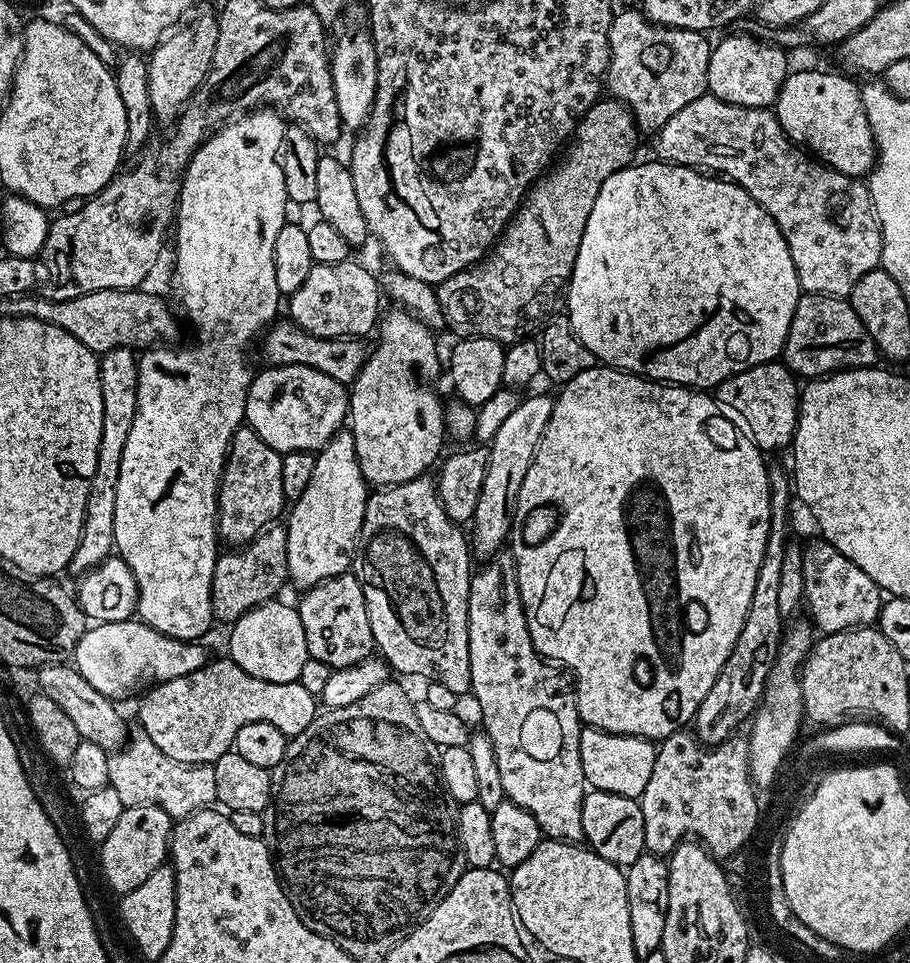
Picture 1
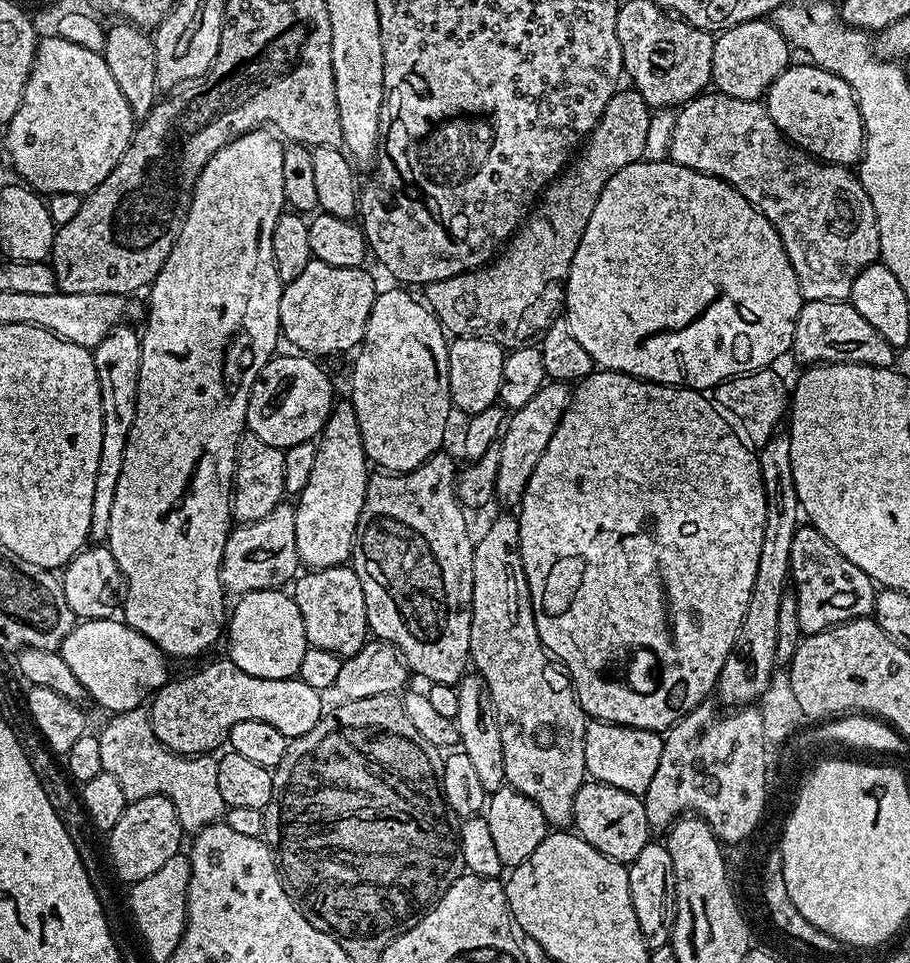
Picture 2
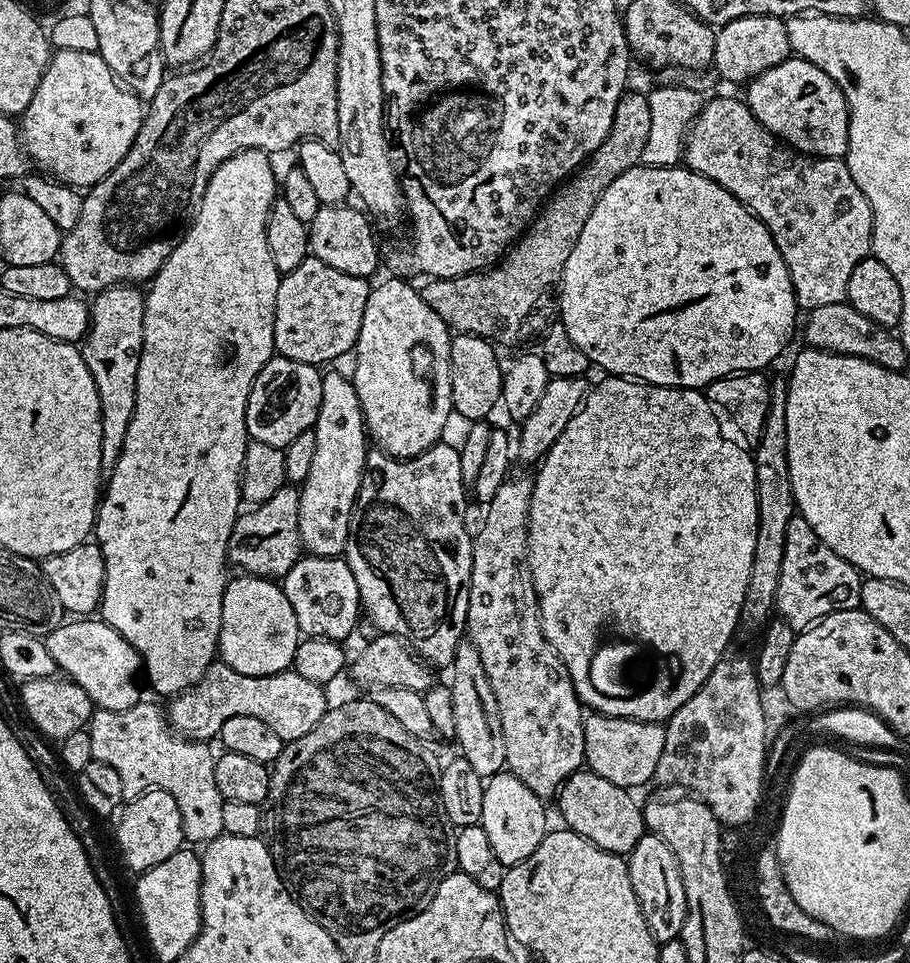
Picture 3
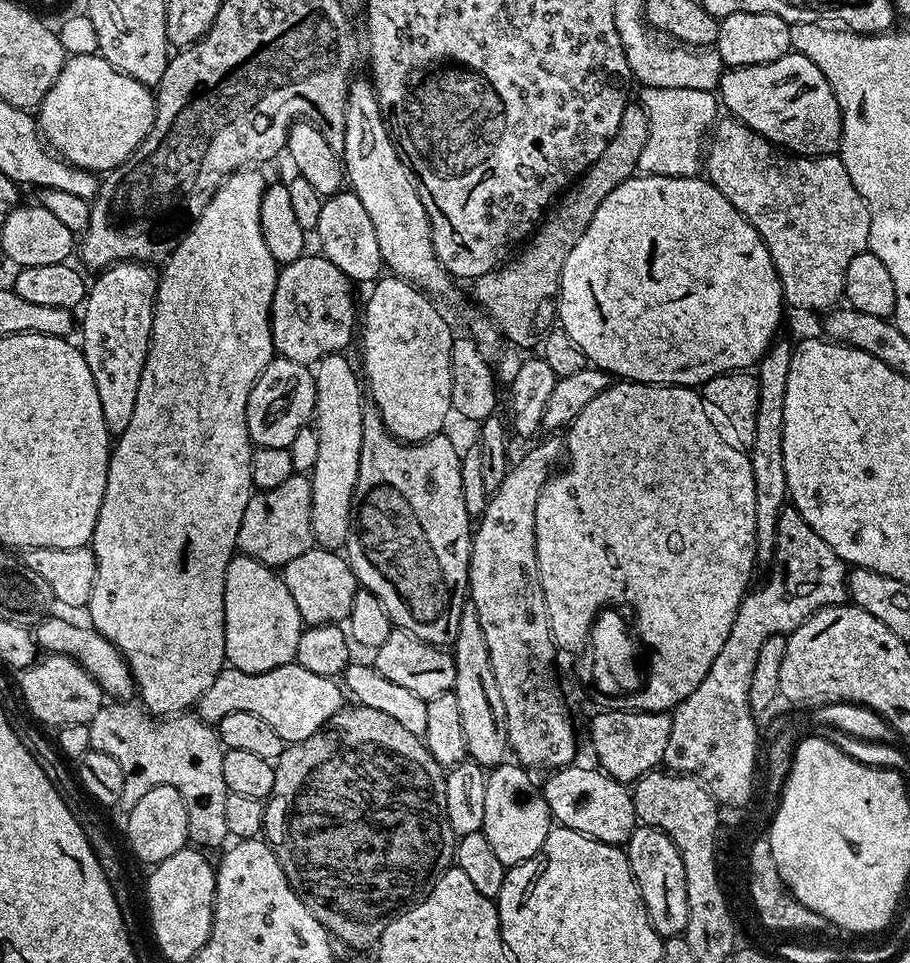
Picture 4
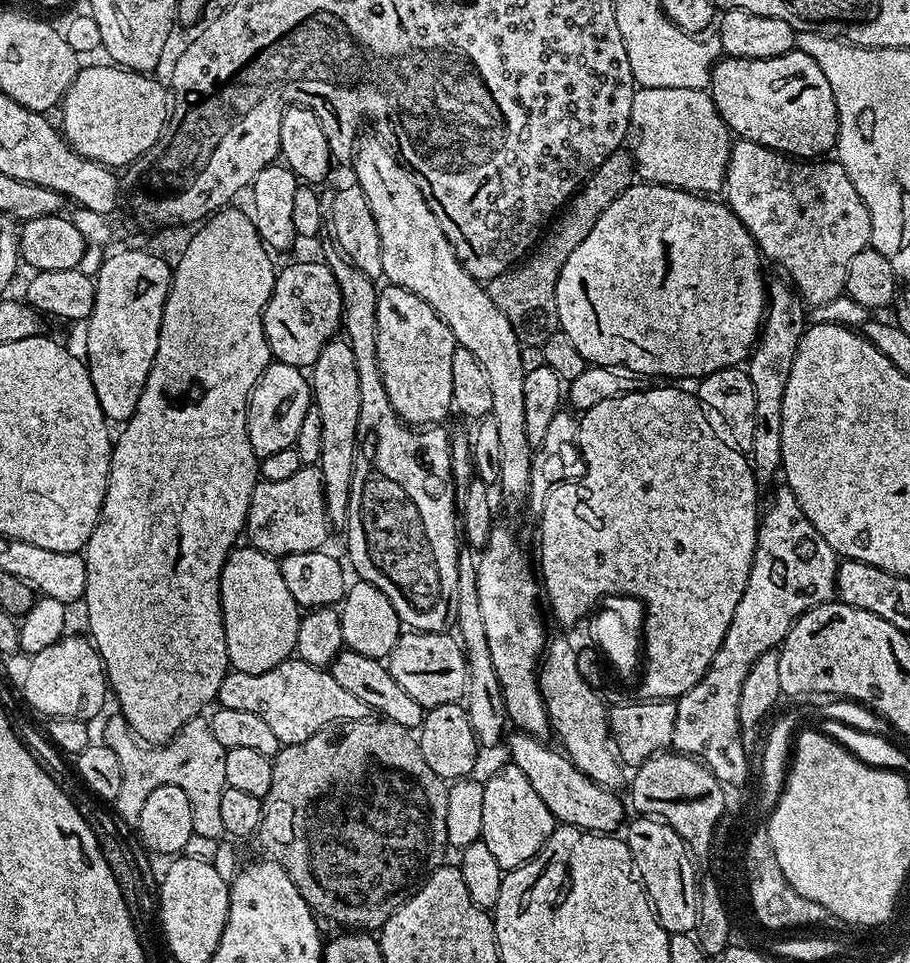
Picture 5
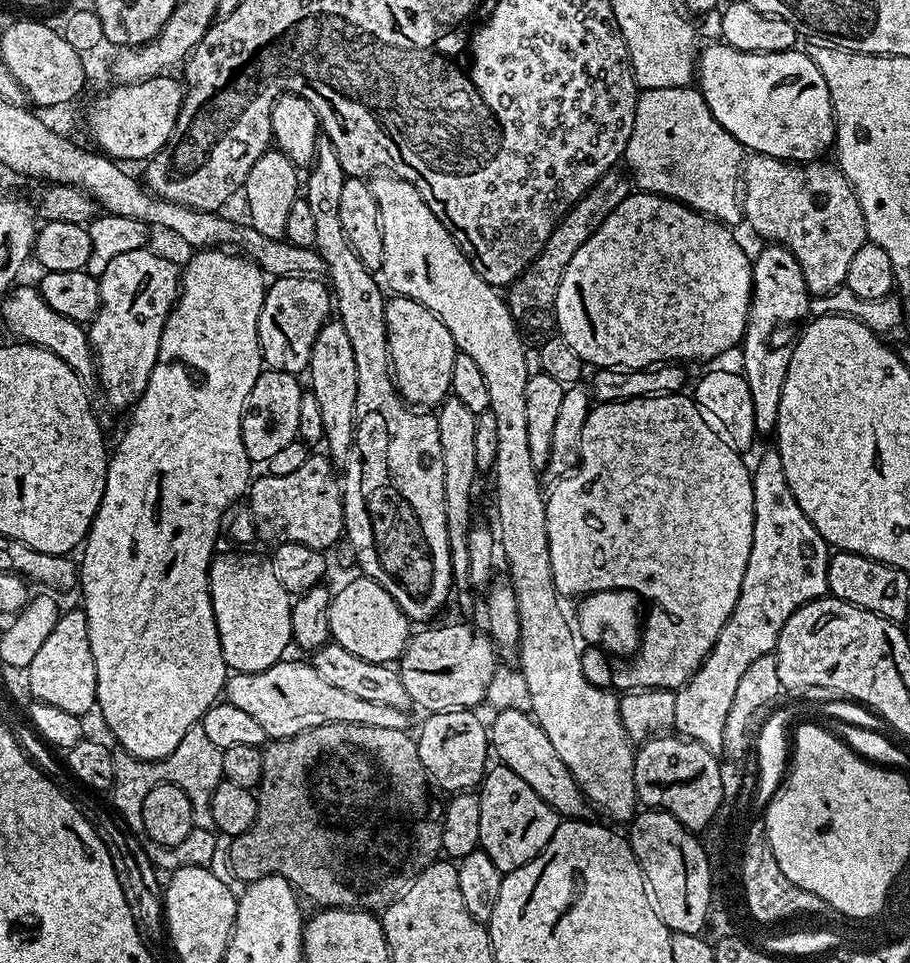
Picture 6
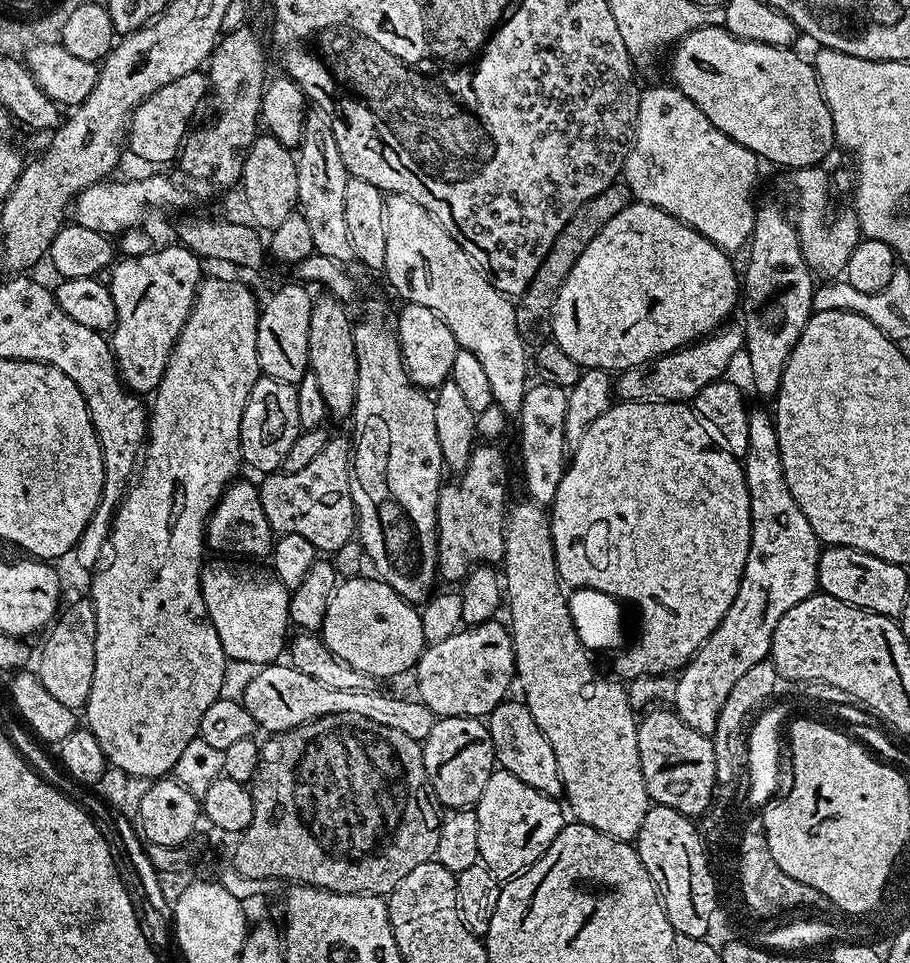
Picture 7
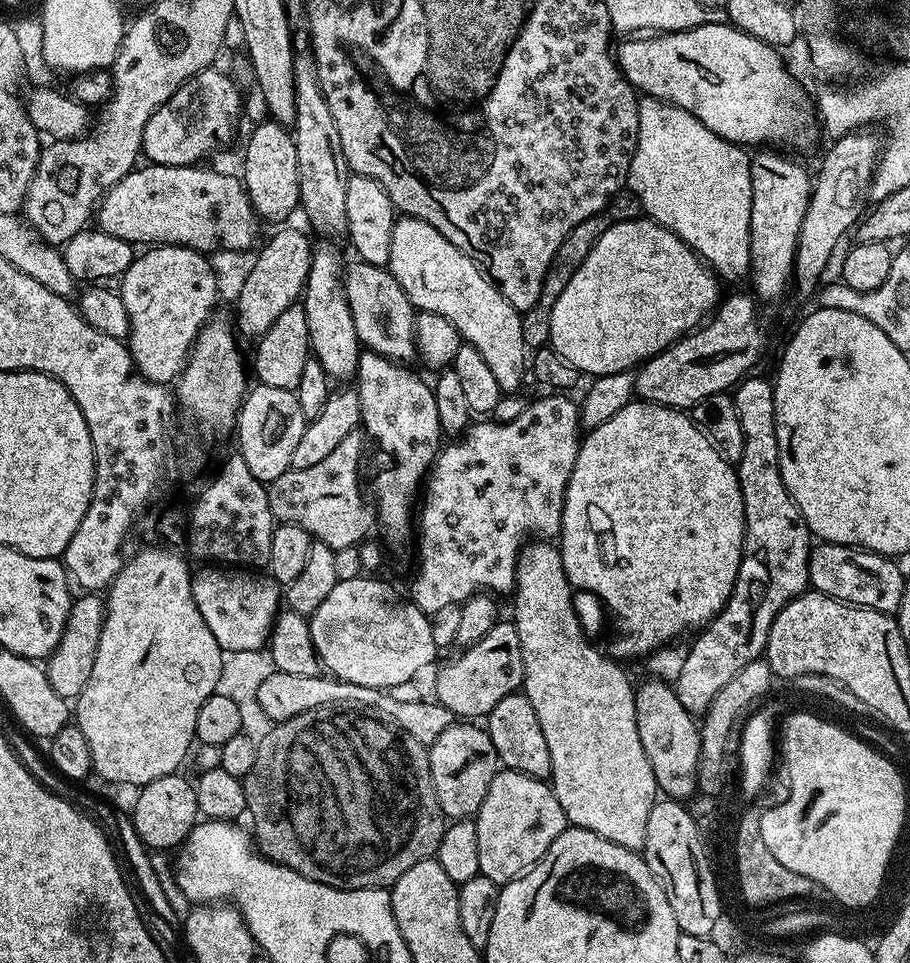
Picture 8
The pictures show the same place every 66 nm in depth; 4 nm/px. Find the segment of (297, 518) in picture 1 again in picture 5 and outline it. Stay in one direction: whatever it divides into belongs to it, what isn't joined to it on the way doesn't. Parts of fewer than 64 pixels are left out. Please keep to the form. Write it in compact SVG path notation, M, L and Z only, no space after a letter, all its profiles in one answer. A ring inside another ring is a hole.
M333 338L322 354L318 354L316 363L310 369L310 383L314 406L322 418L322 454L318 467L324 483L328 519L333 525L343 525L348 519L348 495L358 447L358 410L362 402L358 366L354 366L354 350L350 350L347 339Z

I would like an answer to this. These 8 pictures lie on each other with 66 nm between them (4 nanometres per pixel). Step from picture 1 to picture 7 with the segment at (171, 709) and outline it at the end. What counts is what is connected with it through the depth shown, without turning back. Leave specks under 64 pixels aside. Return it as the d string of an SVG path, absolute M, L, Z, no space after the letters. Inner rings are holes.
M273 662L257 672L260 673L250 677L244 688L242 703L254 722L261 729L265 728L265 733L268 734L285 732L323 716L361 716L370 722L378 722L378 726L390 726L401 734L422 742L438 719L419 698L403 700L400 696L387 696L384 692L376 692L377 690L334 690L310 678L310 674L302 674L302 670L293 668L288 662Z

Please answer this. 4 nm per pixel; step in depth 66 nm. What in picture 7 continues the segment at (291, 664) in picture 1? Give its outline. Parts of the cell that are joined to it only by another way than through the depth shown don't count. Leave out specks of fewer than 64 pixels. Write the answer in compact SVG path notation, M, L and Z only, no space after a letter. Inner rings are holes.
M240 558L212 559L201 567L200 589L214 630L218 630L225 657L229 661L241 660L244 664L255 666L267 666L279 661L290 629L290 590L267 567L255 568L252 565L255 563Z

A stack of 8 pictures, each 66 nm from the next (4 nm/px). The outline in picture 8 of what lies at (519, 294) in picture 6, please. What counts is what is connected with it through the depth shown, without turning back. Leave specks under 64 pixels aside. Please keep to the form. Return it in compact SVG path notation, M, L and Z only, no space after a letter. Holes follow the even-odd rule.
M624 190L609 203L606 215L597 214L586 218L586 222L578 222L578 226L574 226L574 230L570 230L566 234L562 246L558 246L558 254L554 254L554 262L550 262L550 270L544 279L540 300L529 312L523 313L520 318L522 322L522 338L529 349L543 348L551 341L550 318L552 317L554 302L558 302L562 290L566 290L566 282L570 282L572 275L580 269L582 262L590 254L592 247L596 245L600 235L608 228L610 221L632 220L639 217L641 212L640 200L630 190Z

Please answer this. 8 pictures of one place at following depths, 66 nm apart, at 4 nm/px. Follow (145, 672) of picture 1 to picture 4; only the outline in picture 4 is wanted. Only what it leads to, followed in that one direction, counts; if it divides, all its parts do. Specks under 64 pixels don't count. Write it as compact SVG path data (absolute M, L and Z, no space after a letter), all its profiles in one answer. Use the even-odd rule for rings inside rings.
M48 616L34 630L37 645L51 655L69 656L79 662L95 681L104 694L113 701L131 701L135 695L135 680L121 653L105 636L90 626L69 624L64 618Z

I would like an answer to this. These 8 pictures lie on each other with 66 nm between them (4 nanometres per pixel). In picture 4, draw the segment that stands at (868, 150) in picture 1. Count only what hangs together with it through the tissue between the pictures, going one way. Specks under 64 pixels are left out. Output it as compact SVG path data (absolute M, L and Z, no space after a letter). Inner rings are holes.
M791 51L774 62L728 68L725 73L718 80L723 107L725 104L735 119L750 126L759 136L797 156L811 158L839 153L842 125L836 91L810 58Z

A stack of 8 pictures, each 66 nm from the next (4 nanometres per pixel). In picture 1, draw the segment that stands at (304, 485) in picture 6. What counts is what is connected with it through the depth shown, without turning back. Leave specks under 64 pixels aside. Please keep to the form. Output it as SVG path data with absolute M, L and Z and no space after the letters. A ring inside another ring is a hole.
M269 526L258 533L250 543L217 555L212 579L212 611L215 619L234 622L250 609L277 599L284 584L289 583L286 538L288 529L284 526Z

